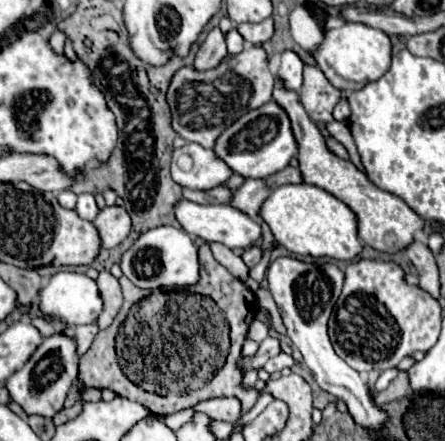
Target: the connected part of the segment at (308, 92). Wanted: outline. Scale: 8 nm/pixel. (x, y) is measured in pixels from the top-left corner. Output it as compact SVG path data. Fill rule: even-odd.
M307 65L303 71L301 103L315 123L331 123L333 107L341 99L341 91L329 83L319 67Z

